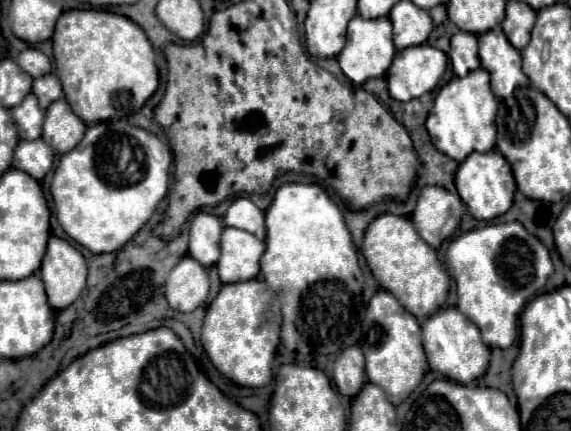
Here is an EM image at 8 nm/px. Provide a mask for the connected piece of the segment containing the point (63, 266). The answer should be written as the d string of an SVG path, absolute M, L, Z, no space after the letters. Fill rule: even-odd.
M57 236L49 238L47 254L39 272L53 310L63 310L73 304L87 282L87 264L83 254Z

